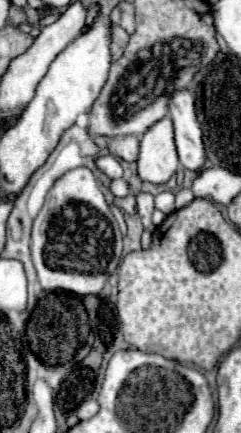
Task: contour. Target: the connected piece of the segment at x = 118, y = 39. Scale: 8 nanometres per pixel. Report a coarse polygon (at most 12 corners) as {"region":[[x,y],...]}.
{"region":[[122,27],[112,29],[112,59],[122,57],[128,35]]}

